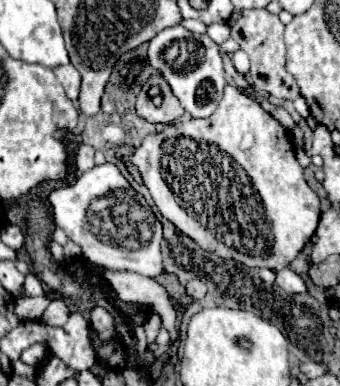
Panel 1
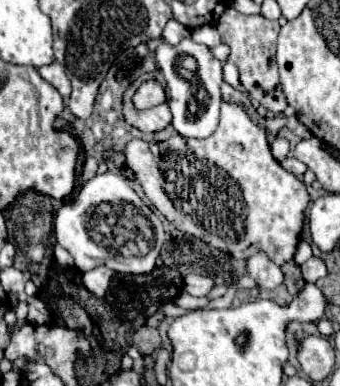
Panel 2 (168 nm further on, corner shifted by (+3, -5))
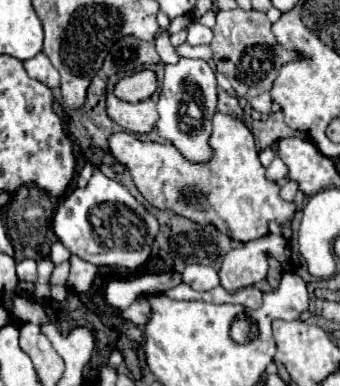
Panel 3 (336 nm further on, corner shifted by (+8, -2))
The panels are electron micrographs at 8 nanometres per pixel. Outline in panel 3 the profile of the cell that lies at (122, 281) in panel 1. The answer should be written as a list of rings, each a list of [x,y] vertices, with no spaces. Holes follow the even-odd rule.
[[[76,256],[70,258],[70,264],[72,264],[72,268],[70,268],[70,278],[68,278],[68,288],[72,292],[78,292],[78,294],[88,292],[94,278],[96,278],[98,266],[94,266],[90,262],[84,262],[84,260],[76,258]]]

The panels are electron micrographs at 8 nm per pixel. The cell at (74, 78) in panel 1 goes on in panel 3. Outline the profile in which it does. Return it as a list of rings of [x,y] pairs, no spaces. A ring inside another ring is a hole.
[[[42,52],[38,56],[34,56],[34,58],[30,58],[30,60],[24,60],[24,68],[26,68],[28,76],[34,78],[34,80],[40,80],[42,84],[46,84],[50,88],[60,86],[58,70],[52,66],[52,62]]]

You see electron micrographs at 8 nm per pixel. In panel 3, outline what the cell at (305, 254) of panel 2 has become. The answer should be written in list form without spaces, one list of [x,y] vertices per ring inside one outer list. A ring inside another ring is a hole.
[[[270,234],[266,238],[248,242],[234,252],[228,252],[222,260],[220,284],[228,292],[234,292],[234,290],[230,290],[230,286],[242,288],[242,286],[252,286],[252,284],[262,282],[268,274],[268,256],[276,258],[282,264],[288,264],[288,260],[290,260],[288,240],[282,236]],[[230,276],[232,276],[232,280],[230,280]],[[236,276],[242,276],[244,280],[242,278],[236,280]]]

